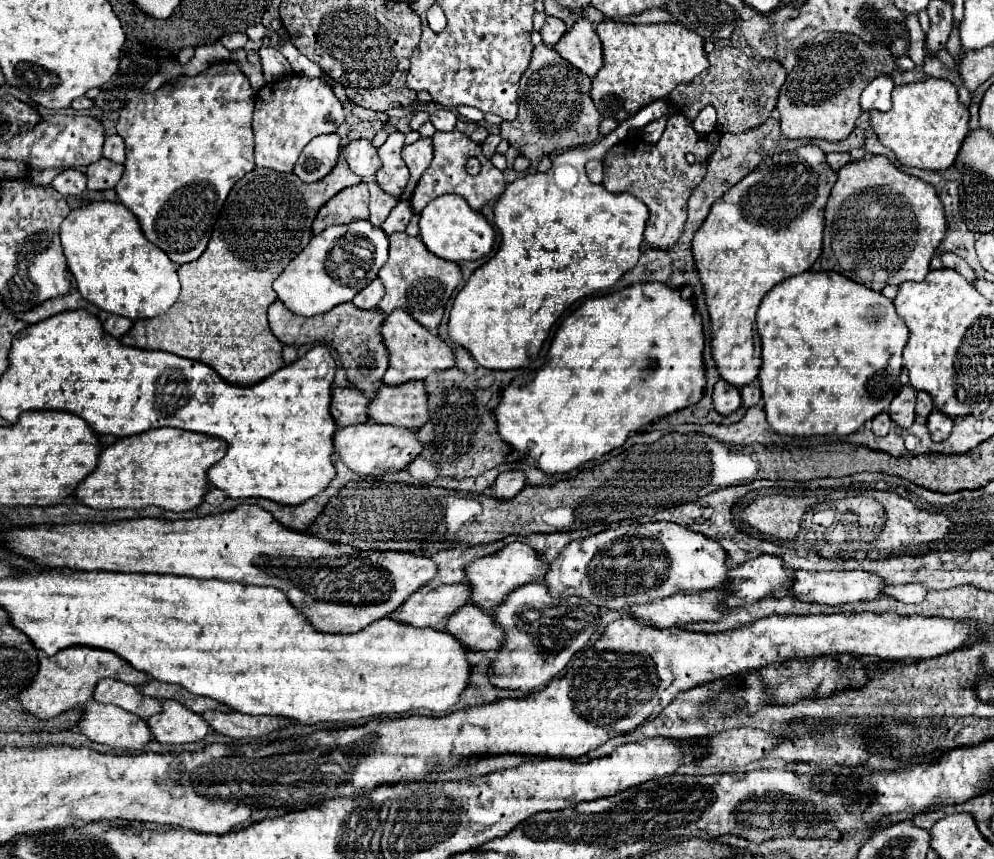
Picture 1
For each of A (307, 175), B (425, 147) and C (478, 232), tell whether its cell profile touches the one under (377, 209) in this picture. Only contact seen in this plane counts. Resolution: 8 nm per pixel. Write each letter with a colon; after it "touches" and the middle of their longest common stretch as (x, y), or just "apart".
A: apart
B: apart
C: apart

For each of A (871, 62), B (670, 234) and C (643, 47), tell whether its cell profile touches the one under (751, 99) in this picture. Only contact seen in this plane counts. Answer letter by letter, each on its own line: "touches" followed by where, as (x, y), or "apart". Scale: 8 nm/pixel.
A: touches (778, 90)
B: touches (685, 115)
C: touches (692, 79)

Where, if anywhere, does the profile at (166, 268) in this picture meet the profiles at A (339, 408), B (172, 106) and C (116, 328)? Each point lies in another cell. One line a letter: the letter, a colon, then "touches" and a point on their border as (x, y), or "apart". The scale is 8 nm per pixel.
A: apart
B: touches (144, 233)
C: touches (117, 314)

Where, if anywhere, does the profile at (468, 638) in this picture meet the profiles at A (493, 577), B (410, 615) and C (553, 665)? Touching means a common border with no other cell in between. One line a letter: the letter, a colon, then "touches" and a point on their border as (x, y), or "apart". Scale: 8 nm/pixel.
A: touches (479, 607)
B: touches (451, 614)
C: touches (502, 630)

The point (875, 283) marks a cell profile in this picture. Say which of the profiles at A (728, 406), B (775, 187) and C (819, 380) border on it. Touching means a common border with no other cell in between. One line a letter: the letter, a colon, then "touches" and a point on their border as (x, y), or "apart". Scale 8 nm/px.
A: apart
B: touches (823, 215)
C: touches (852, 280)

